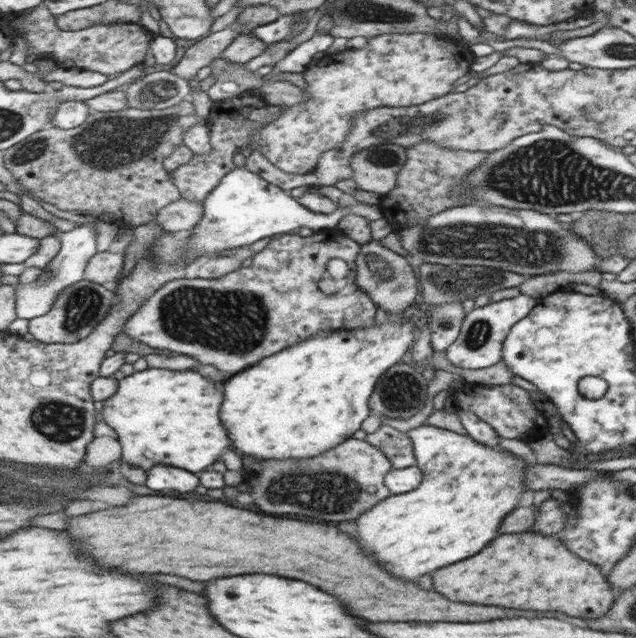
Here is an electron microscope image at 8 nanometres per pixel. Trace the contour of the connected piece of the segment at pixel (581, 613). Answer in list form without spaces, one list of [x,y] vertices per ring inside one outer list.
[[[506,533],[494,539],[486,551],[478,551],[470,559],[452,563],[450,567],[442,567],[432,573],[434,591],[442,591],[442,595],[450,595],[450,599],[466,601],[466,603],[490,603],[498,607],[510,609],[534,609],[534,611],[560,611],[570,617],[580,619],[596,619],[606,614],[612,605],[614,591],[610,582],[600,575],[600,569],[592,563],[586,563],[580,556],[570,553],[558,539],[546,537],[542,533]]]

